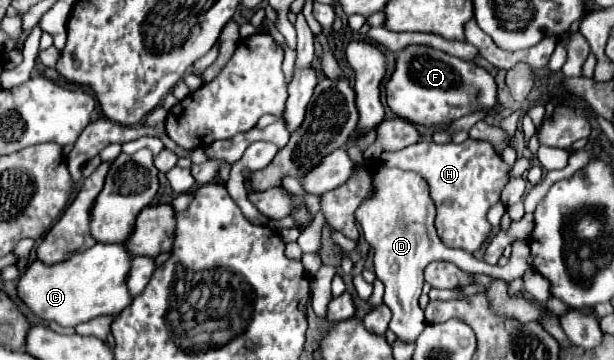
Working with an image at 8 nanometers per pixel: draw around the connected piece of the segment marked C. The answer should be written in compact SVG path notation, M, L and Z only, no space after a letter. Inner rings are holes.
M96 243L92 249L70 255L70 259L56 265L46 265L36 259L22 271L16 291L22 303L42 321L76 327L100 315L116 315L132 303L132 295L126 287L132 259L124 245L108 243Z

